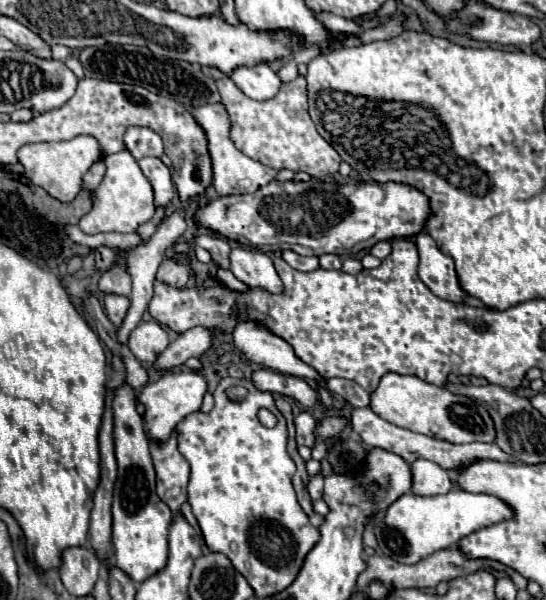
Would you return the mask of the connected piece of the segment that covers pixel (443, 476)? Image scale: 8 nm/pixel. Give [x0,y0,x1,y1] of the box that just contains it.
[411,460,451,496]

